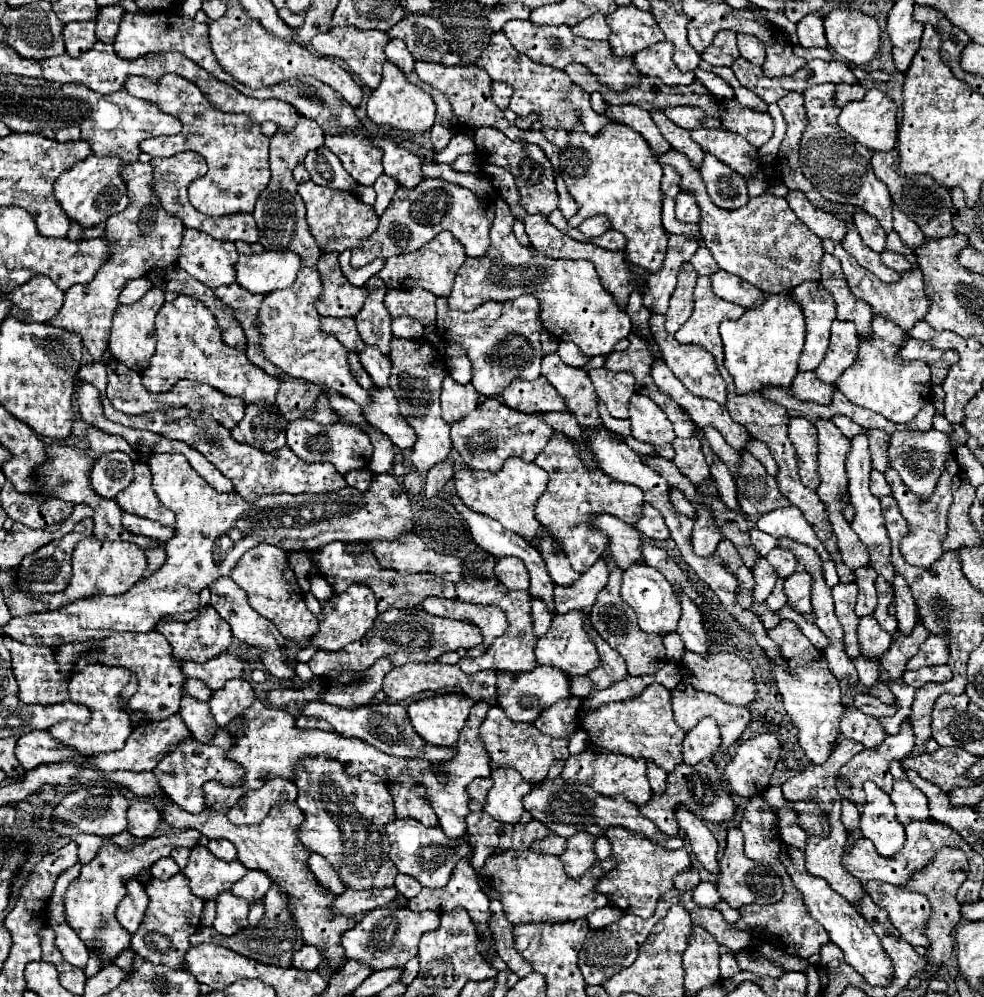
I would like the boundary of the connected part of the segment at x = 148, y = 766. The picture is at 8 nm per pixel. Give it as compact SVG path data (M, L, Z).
M173 714L171 718L165 718L163 722L145 722L139 728L135 728L119 752L97 754L97 756L91 756L89 760L97 766L97 770L107 772L107 774L115 770L131 770L131 772L153 770L159 764L159 760L163 760L167 754L171 754L171 750L179 742L183 742L183 738L191 738L191 732L187 730L183 718L179 718L179 714Z

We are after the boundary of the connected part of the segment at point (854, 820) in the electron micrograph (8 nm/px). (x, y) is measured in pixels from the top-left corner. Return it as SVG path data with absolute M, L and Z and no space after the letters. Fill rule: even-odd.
M843 800L843 812L841 812L841 820L845 824L847 830L855 830L859 826L859 810L853 802Z

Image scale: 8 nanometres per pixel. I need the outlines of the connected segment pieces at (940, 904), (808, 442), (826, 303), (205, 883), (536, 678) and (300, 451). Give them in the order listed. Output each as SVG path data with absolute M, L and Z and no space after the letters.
M943 848L935 854L935 860L923 868L921 872L915 874L915 878L911 878L907 882L907 890L913 890L913 892L921 892L929 898L931 906L933 906L933 912L931 912L931 918L929 918L929 924L925 928L925 934L927 938L931 940L931 946L927 948L927 958L929 958L929 970L933 968L939 968L943 962L947 962L953 954L953 928L959 926L961 922L961 904L957 902L955 894L959 890L959 886L967 880L967 856L963 852L955 852L951 848Z
M791 418L789 438L799 456L799 476L809 488L819 488L817 474L817 430L805 418Z
M803 282L791 290L791 296L801 304L805 314L805 346L799 358L799 370L809 372L823 362L829 346L829 328L835 320L835 300L821 282Z
M195 846L187 866L181 870L181 874L189 880L191 892L205 902L215 900L219 892L229 890L239 878L245 876L245 872L247 868L241 862L217 860L205 846Z
M537 666L531 672L495 672L497 674L497 702L495 706L503 708L507 718L517 722L535 722L543 708L571 698L567 674L551 666Z
M301 418L287 424L287 446L305 462L331 462L339 474L347 474L357 468L365 468L371 460L373 446L365 432L361 432L357 426L347 424L317 424L313 420Z

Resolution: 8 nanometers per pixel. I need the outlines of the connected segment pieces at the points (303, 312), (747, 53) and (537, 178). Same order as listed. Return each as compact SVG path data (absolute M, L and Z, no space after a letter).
M301 268L295 282L287 290L275 290L267 294L257 314L257 326L261 334L257 346L261 348L265 358L285 374L313 382L317 386L323 386L325 390L333 388L345 398L359 402L359 406L367 406L367 402L371 402L371 392L363 390L351 376L345 346L335 336L323 334L319 326L321 316L317 314L313 304L319 298L321 290L323 284L319 272L315 268Z
M739 34L737 36L737 46L739 52L745 60L749 60L755 66L763 66L765 62L765 46L751 34Z
M479 128L475 132L475 148L477 148L477 154L485 162L501 166L515 176L515 182L517 182L517 188L521 194L521 204L529 214L541 212L547 216L553 210L557 210L559 196L555 190L555 172L553 172L551 162L547 160L547 156L543 154L543 150L539 146L527 144L527 142L513 142L495 128Z

